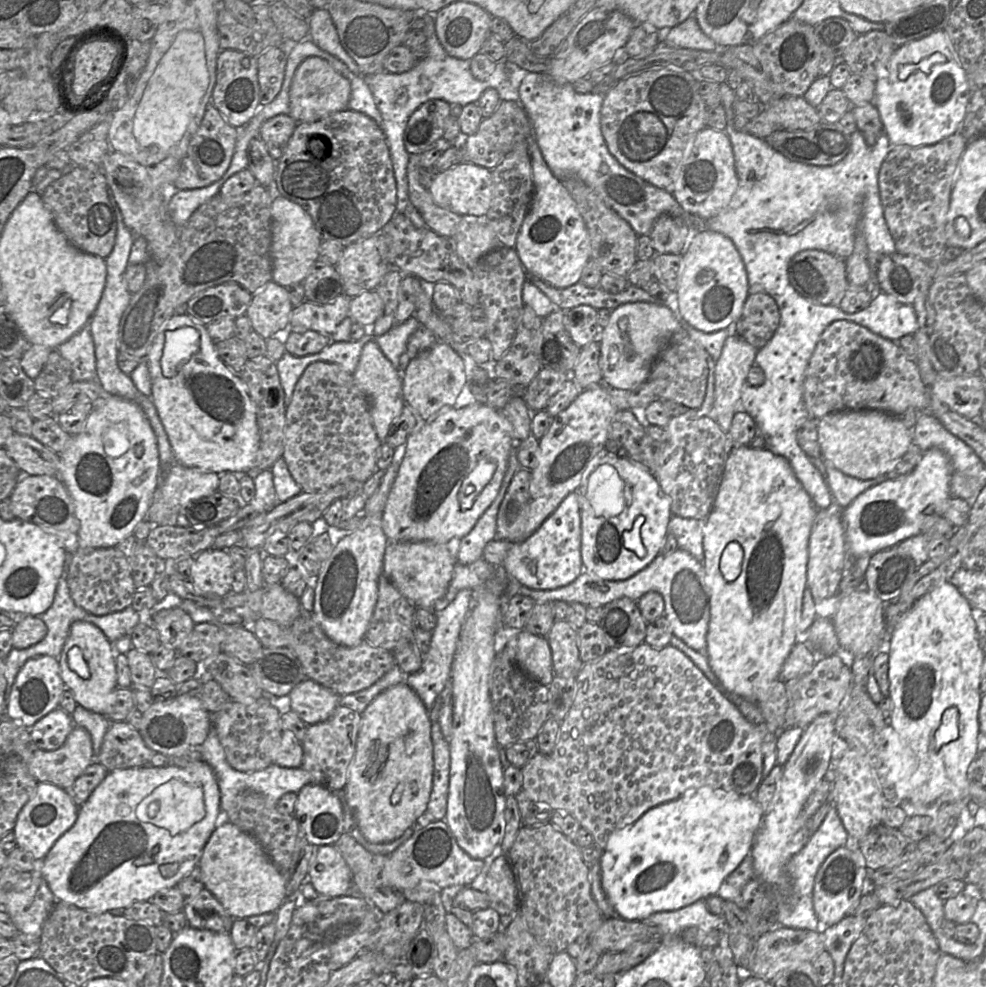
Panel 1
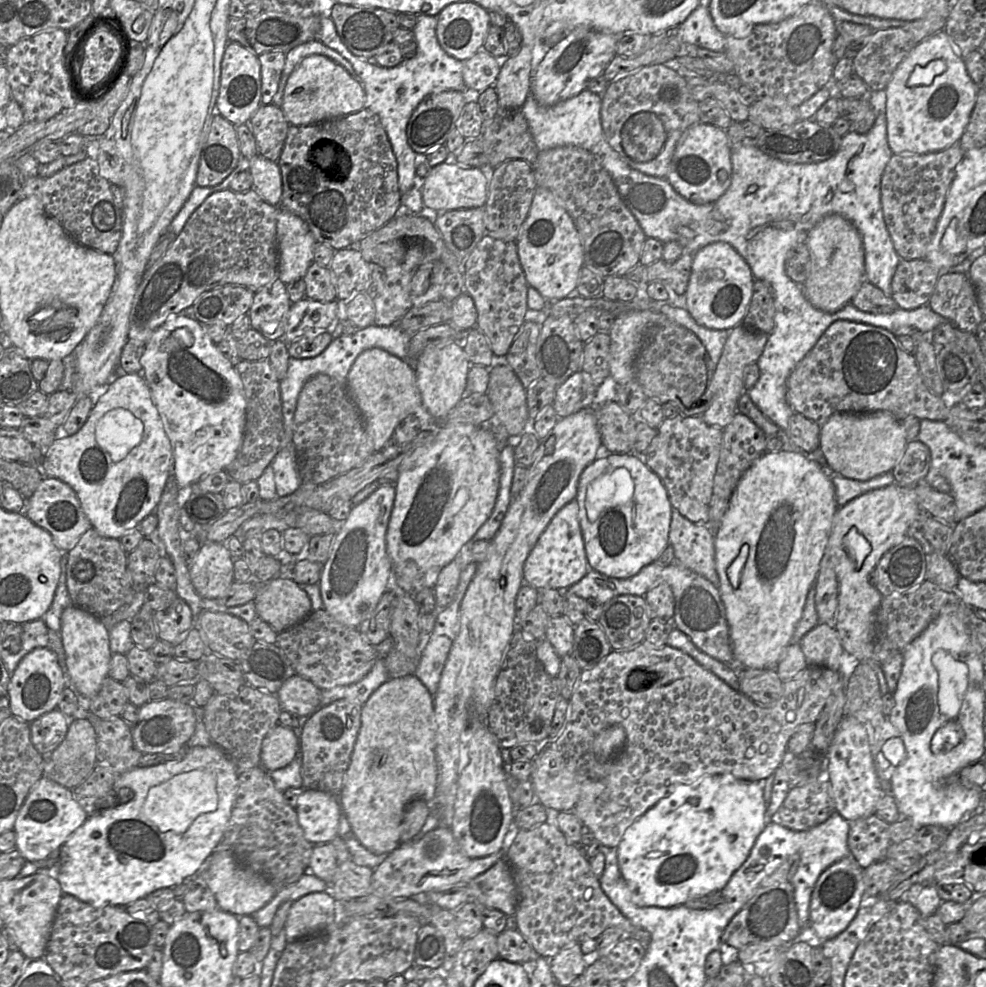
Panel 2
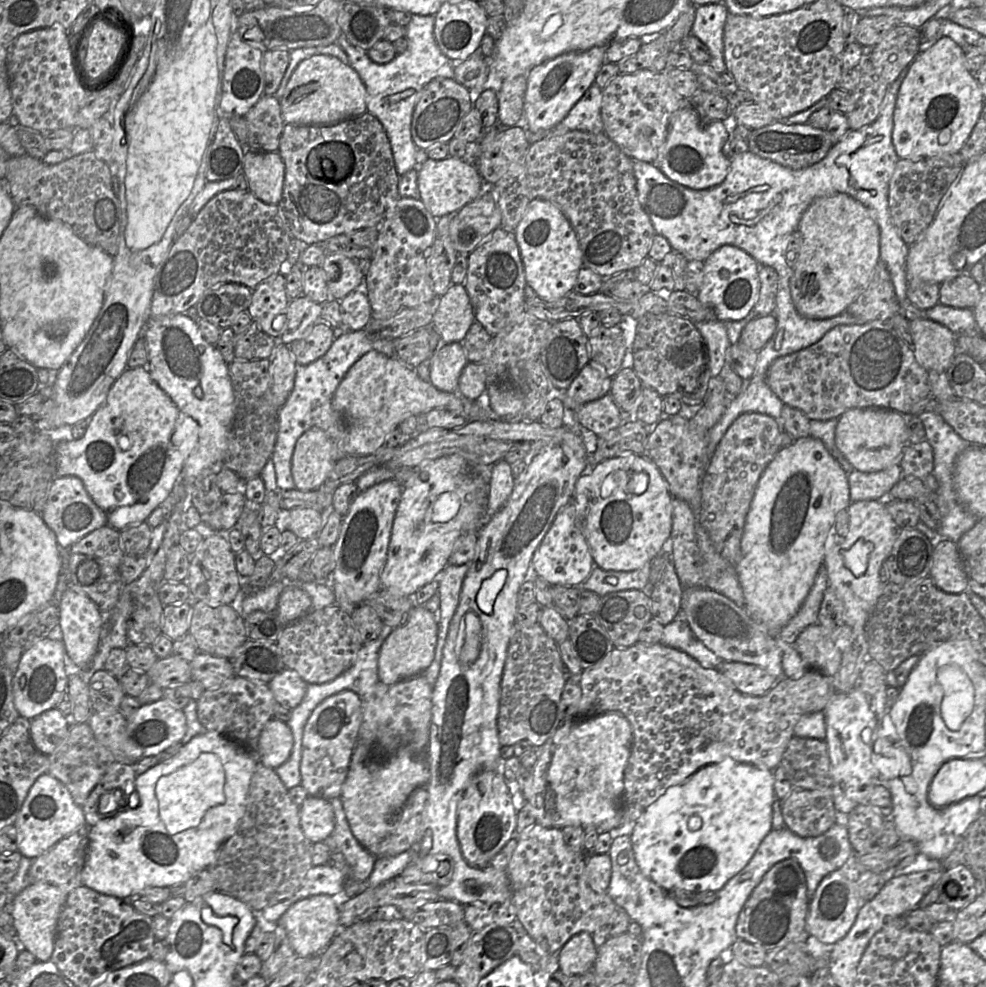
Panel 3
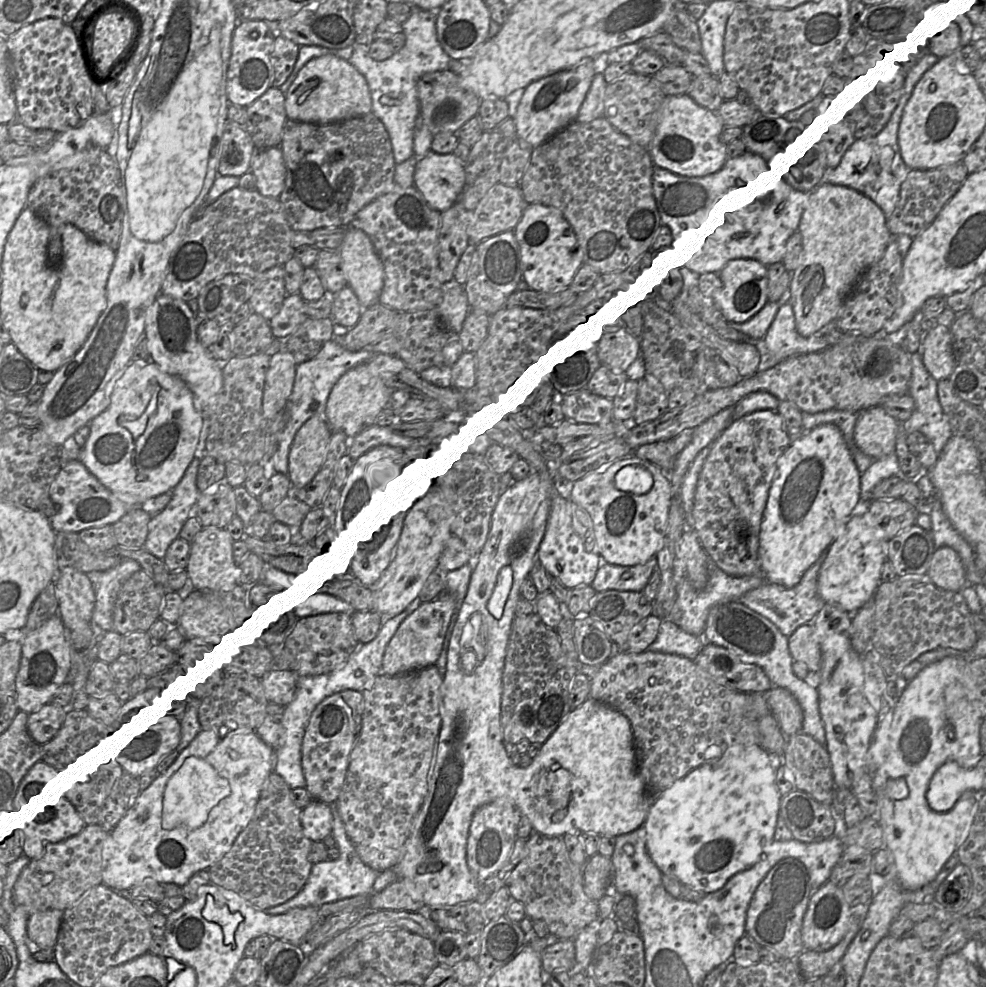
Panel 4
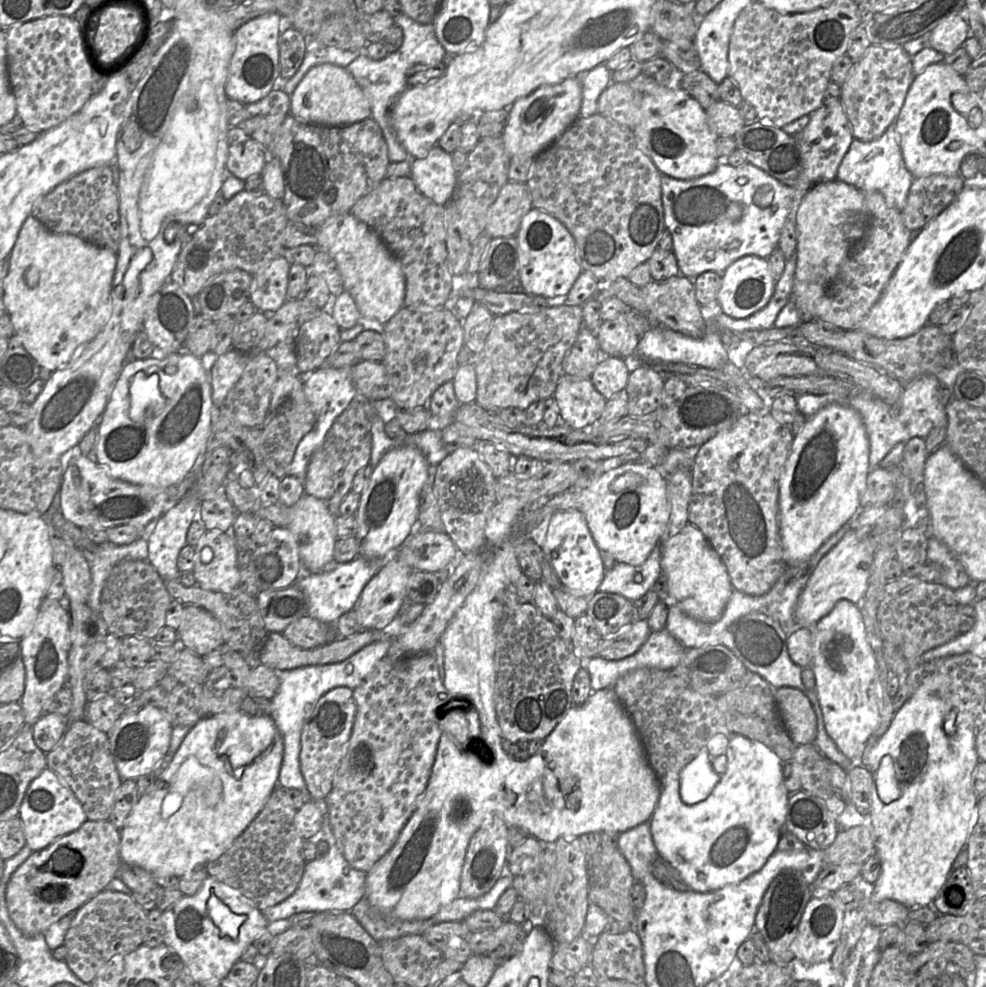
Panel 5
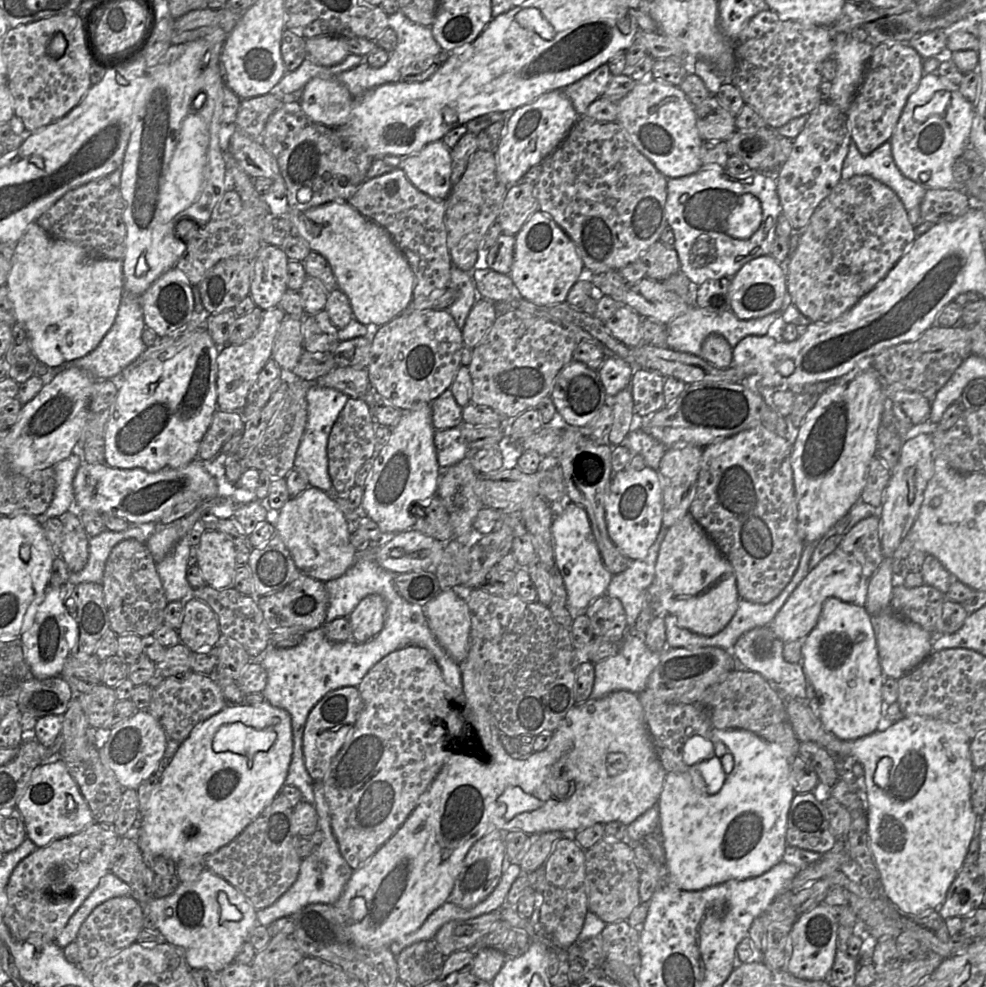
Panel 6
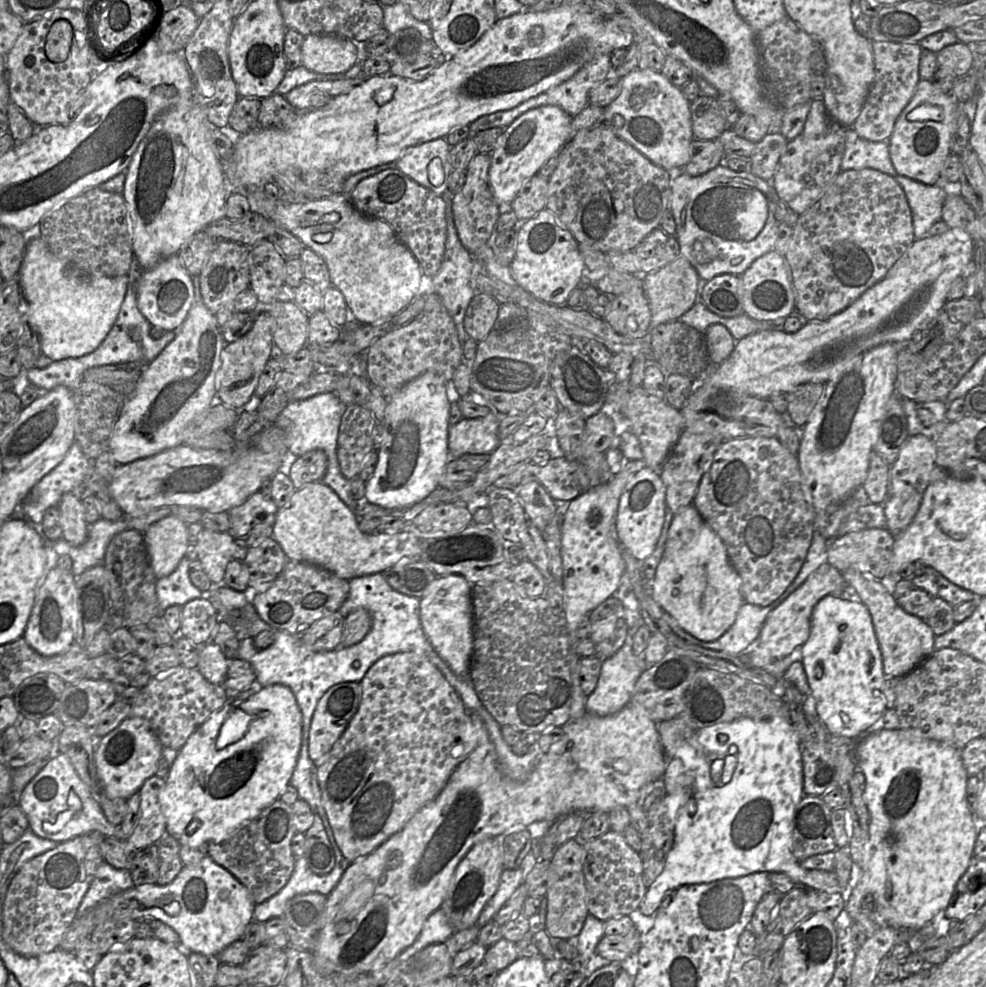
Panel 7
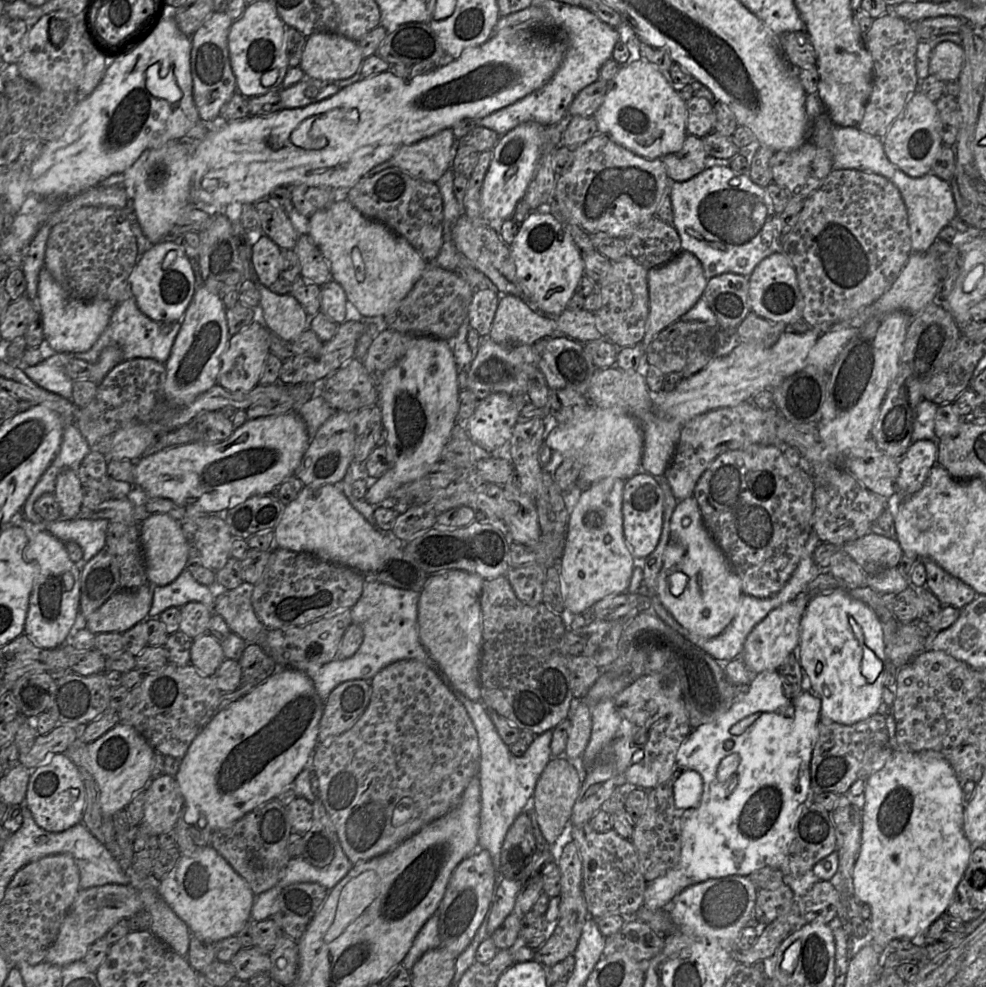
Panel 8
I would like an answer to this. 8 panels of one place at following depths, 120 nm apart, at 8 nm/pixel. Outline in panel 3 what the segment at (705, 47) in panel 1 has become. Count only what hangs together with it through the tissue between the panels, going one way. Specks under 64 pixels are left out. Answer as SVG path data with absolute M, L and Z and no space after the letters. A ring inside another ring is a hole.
M723 3L695 7L690 34L704 43L710 52L709 65L719 75L726 72L724 62L724 27L729 13Z

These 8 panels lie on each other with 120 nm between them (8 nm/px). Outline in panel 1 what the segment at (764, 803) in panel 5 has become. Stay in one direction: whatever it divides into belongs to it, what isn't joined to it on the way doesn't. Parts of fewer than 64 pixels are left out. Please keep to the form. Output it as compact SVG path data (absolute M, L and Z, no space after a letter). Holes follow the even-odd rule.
M710 786L688 789L678 798L650 808L634 823L612 832L599 860L602 888L614 909L627 921L642 921L653 913L678 910L697 900L706 899L716 894L726 878L739 866L744 857L751 854L754 837L762 823L762 818L763 810L754 795L741 795Z

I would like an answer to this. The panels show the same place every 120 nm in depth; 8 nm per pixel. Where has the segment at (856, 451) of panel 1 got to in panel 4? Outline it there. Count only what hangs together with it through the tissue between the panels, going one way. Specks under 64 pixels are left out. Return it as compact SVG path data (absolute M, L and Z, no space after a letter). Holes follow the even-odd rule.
M881 405L864 409L858 413L854 427L857 447L874 460L895 452L898 421Z

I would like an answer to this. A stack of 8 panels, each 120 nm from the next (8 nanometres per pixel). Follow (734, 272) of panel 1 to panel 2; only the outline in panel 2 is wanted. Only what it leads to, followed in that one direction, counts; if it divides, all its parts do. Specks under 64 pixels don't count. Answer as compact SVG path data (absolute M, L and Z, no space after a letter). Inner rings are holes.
M723 241L713 242L694 254L687 290L680 300L699 325L732 330L743 323L754 280L750 266L733 246Z

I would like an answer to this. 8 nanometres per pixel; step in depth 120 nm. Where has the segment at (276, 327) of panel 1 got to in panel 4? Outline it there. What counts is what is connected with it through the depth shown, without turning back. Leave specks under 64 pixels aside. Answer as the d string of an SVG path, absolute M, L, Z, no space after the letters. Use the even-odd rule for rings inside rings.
M275 266L254 280L254 290L248 304L255 314L270 323L286 297L284 266Z

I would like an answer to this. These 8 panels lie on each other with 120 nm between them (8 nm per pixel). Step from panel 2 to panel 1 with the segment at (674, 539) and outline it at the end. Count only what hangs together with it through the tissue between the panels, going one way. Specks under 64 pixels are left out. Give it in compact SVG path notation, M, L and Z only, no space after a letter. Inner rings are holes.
M672 515L668 524L668 533L673 534L678 549L691 554L703 563L703 536L705 520L683 518Z

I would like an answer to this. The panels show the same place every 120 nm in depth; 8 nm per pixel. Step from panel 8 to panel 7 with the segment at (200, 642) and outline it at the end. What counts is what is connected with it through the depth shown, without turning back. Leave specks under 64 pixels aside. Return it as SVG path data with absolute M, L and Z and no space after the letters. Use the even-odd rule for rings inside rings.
M209 642L199 648L197 669L209 682L223 686L230 661L218 645Z

